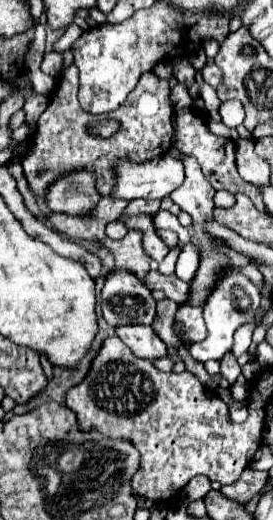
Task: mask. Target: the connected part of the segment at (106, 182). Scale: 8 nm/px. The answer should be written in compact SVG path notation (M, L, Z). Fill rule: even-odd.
M75 64L63 70L57 88L51 96L51 102L47 110L41 114L37 132L33 134L29 142L29 154L23 164L25 178L29 180L29 186L39 196L45 194L49 180L49 170L59 168L61 172L77 170L77 168L89 168L97 174L97 190L101 196L107 196L113 192L113 164L117 160L133 160L135 164L141 164L145 160L151 160L153 156L161 156L169 152L171 148L171 136L173 136L173 104L169 100L171 84L169 80L161 80L153 72L145 72L139 78L139 84L129 92L125 104L107 116L93 116L81 110L77 94L79 90L79 71ZM101 120L117 120L121 128L111 138L93 136L89 132L91 124Z

